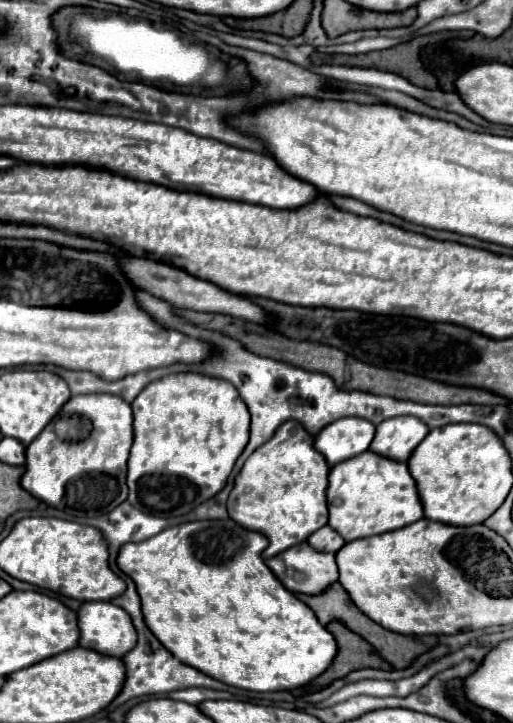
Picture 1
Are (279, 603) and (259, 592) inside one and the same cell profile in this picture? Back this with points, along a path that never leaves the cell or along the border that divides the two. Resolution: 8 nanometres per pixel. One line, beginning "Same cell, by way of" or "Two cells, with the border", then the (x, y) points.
Same cell, by way of (278, 603)

